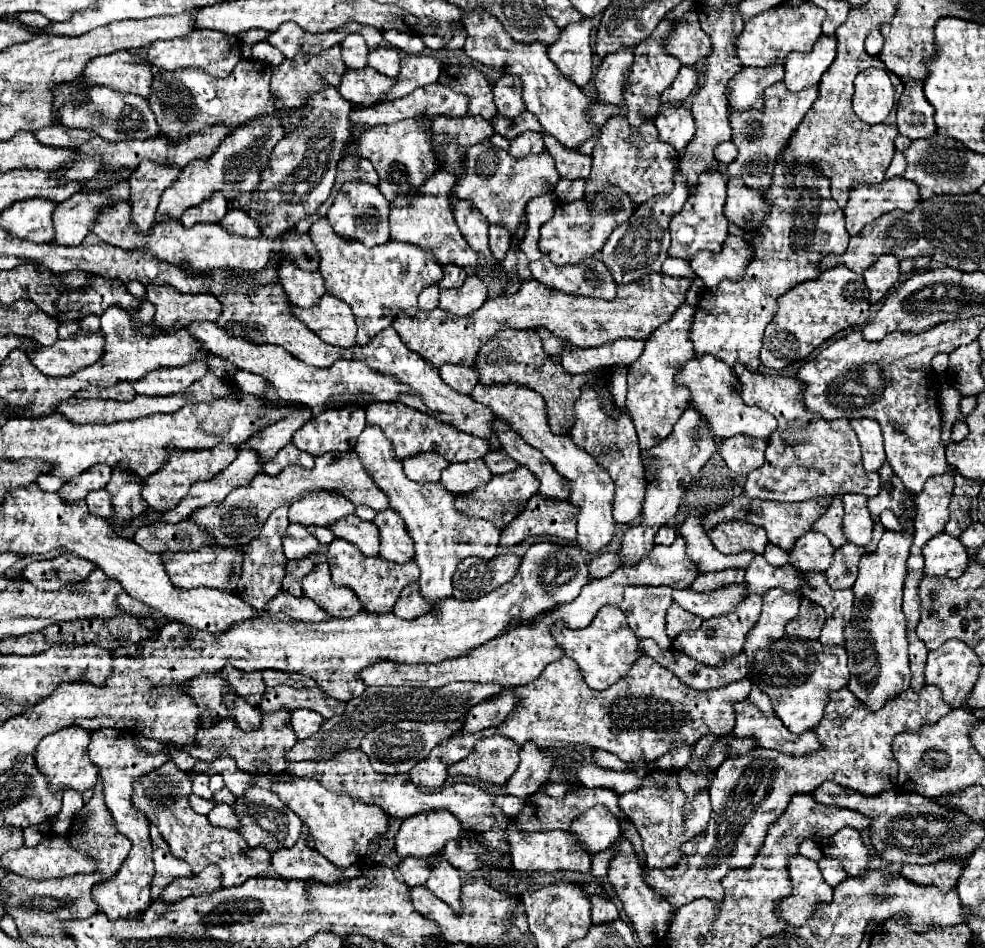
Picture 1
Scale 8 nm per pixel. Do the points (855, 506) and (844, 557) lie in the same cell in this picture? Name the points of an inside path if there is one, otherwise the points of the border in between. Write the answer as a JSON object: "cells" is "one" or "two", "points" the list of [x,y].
{"cells":"two","points":[[848,541],[852,542],[853,544],[856,544],[857,546],[866,548],[871,543],[873,537],[874,524]]}

